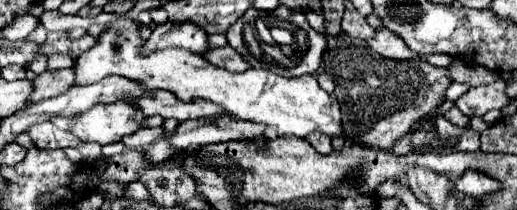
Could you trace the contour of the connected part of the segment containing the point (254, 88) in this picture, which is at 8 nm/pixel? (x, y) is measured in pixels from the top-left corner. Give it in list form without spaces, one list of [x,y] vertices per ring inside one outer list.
[[[118,17],[106,27],[104,33],[98,35],[98,43],[76,59],[76,83],[86,85],[108,75],[122,75],[146,83],[152,89],[168,89],[184,101],[190,101],[192,97],[208,99],[222,105],[238,119],[264,123],[278,137],[306,137],[312,131],[320,131],[328,137],[342,137],[340,103],[320,89],[314,75],[282,77],[266,69],[246,69],[242,73],[230,73],[220,67],[208,65],[202,55],[194,55],[184,49],[164,49],[144,55],[144,45],[146,39],[140,35],[140,25],[130,17]]]

